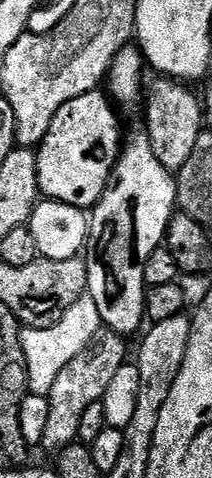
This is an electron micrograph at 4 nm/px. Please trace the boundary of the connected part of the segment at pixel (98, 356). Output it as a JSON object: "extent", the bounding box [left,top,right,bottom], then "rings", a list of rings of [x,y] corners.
{"extent":[40,333,129,453],"rings":[[[104,333],[93,339],[92,343],[58,377],[54,377],[54,385],[48,394],[48,404],[50,405],[50,418],[46,424],[46,437],[42,437],[40,447],[43,450],[58,453],[63,447],[69,447],[70,444],[77,442],[80,438],[78,428],[82,421],[82,413],[90,405],[103,400],[106,389],[110,386],[110,381],[114,373],[129,358],[128,347],[123,338],[119,335]]]}

